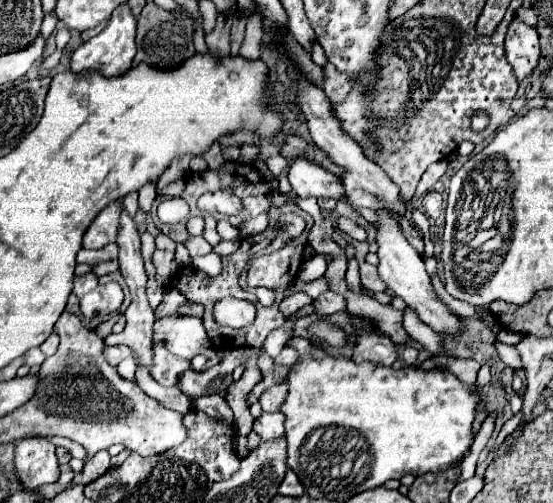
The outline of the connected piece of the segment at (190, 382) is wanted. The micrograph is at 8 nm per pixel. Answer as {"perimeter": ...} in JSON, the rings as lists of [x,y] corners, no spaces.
{"perimeter":[[[234,349],[222,363],[206,369],[206,371],[184,371],[178,377],[178,387],[182,393],[186,393],[190,399],[202,397],[202,395],[212,395],[212,393],[224,393],[228,385],[232,383],[232,369],[242,365],[246,353],[256,353],[258,349]]]}

